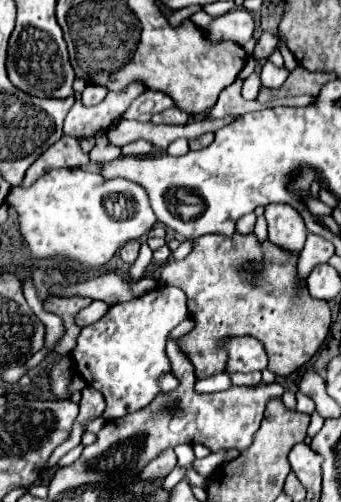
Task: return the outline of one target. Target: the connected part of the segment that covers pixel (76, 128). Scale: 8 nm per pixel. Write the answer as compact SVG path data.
M133 82L133 84L129 84L129 88L125 88L121 92L109 92L107 98L95 106L81 104L81 94L77 92L75 104L65 118L63 132L77 140L95 138L97 134L103 134L113 124L123 120L125 108L129 108L129 104L137 96L141 96L141 92L147 92L147 88L143 84Z

